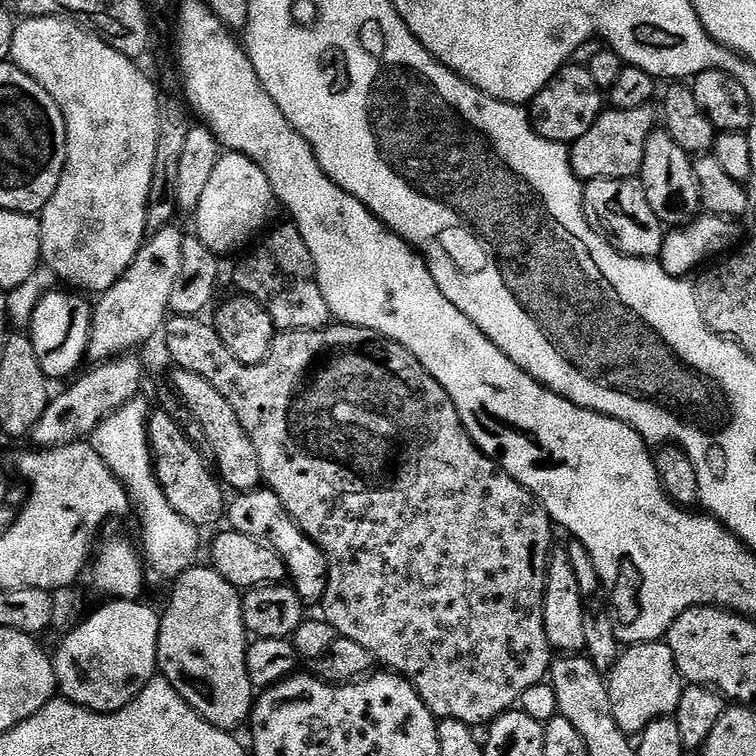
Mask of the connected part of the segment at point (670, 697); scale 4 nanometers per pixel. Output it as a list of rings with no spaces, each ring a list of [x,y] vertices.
[[[667,642],[625,647],[611,668],[607,682],[610,706],[614,706],[614,722],[618,722],[629,738],[643,732],[650,722],[671,717],[686,687]]]

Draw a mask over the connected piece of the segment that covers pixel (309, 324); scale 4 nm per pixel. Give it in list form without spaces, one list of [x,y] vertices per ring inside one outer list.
[[[285,222],[281,228],[270,232],[233,270],[232,280],[236,283],[235,291],[257,300],[266,310],[266,314],[270,314],[279,331],[327,328],[330,323],[330,313],[326,306],[326,298],[322,298],[322,290],[316,281],[314,258],[310,258],[310,250],[306,250],[306,242],[302,242],[302,234],[291,222]]]

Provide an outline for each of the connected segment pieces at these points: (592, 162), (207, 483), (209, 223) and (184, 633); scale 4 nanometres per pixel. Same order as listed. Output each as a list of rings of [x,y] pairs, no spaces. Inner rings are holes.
[[[643,104],[634,110],[609,107],[570,146],[572,173],[582,182],[590,180],[630,180],[640,175],[646,138],[658,128],[658,112],[652,104]]]
[[[153,411],[149,415],[148,449],[152,451],[152,467],[156,469],[156,478],[162,486],[162,494],[166,494],[166,502],[170,502],[170,506],[174,506],[174,510],[178,510],[178,514],[182,514],[186,522],[207,530],[211,524],[216,524],[219,520],[221,523],[225,519],[225,489],[221,481],[202,458],[193,437],[188,437],[180,429],[179,422],[170,413]]]
[[[225,151],[218,166],[214,166],[214,174],[206,190],[202,190],[202,202],[198,202],[194,213],[195,235],[217,254],[232,252],[243,244],[251,245],[265,231],[264,223],[275,204],[276,195],[272,193],[270,178],[262,174],[260,167],[242,154]]]
[[[197,566],[186,570],[171,585],[172,597],[168,600],[164,612],[160,616],[160,633],[158,634],[158,650],[156,662],[158,672],[168,685],[182,698],[199,716],[206,718],[215,728],[224,732],[235,733],[249,723],[252,718],[254,689],[250,682],[250,674],[246,670],[246,654],[250,643],[250,633],[242,622],[242,592],[222,574],[218,574],[211,566]]]

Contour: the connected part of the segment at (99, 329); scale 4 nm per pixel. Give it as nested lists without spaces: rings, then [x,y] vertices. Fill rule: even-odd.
[[[169,226],[151,233],[138,250],[134,262],[95,301],[92,318],[92,337],[88,343],[87,359],[92,362],[111,362],[118,356],[131,353],[152,335],[163,329],[170,313],[170,293],[174,291],[174,278],[182,266],[182,242],[185,233]]]

